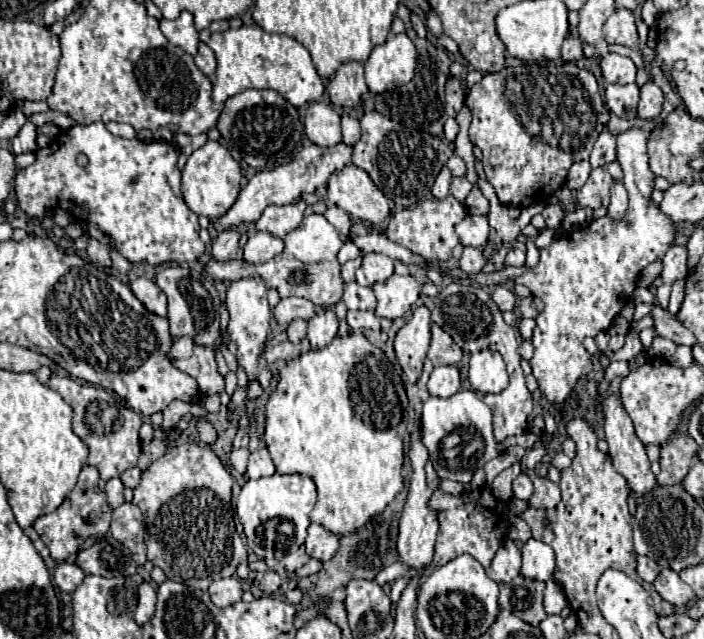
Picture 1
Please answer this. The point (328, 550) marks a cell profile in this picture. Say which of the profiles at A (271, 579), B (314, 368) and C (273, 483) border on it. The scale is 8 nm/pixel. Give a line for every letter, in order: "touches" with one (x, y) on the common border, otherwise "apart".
A: apart
B: touches (326, 527)
C: touches (307, 533)

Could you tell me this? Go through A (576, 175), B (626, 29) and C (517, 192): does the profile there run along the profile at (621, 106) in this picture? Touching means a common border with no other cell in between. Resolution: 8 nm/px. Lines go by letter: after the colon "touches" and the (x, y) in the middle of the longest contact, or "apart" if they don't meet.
A: apart
B: apart
C: touches (606, 105)

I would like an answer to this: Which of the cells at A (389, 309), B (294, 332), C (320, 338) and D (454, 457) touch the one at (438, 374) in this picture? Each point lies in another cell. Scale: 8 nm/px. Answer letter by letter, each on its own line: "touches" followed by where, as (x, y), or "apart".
A: apart
B: apart
C: apart
D: touches (447, 396)

